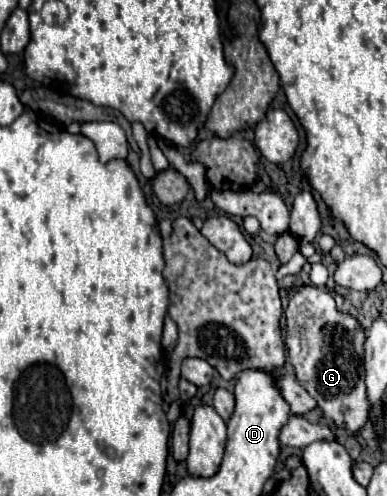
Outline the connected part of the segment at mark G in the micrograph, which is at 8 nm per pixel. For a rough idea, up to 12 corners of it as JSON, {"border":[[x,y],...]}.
{"border":[[295,276],[285,310],[299,384],[347,436],[365,426],[363,326]]}

